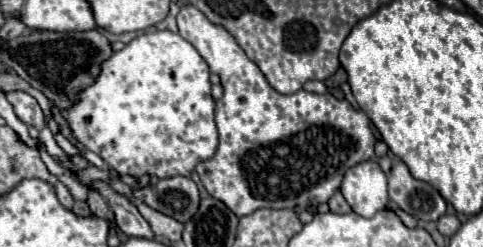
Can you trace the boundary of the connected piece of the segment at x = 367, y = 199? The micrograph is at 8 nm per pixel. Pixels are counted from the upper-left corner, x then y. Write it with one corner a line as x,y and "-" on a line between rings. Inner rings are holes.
375,160
361,162
353,166
353,170
347,170
341,190
351,210
365,218
371,218
389,204
387,176

